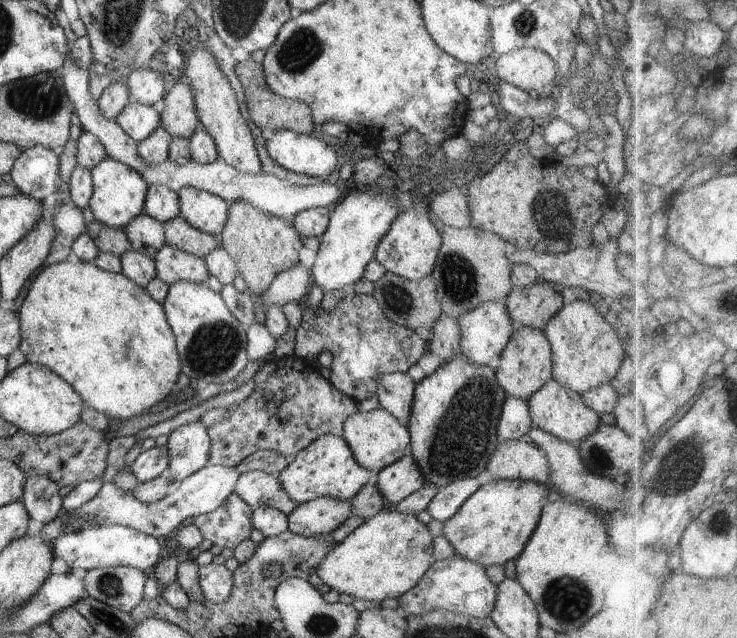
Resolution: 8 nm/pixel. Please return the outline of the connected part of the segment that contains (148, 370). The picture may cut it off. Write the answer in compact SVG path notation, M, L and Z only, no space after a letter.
M71 259L52 266L42 268L36 278L32 280L26 298L17 311L18 320L20 320L20 341L21 350L26 356L26 360L30 363L44 365L46 368L53 370L60 378L63 378L80 396L86 407L92 407L94 410L106 414L110 419L129 419L133 416L142 414L154 406L156 402L162 402L164 398L170 396L173 392L172 388L178 380L180 372L182 372L182 362L180 362L180 354L178 354L176 340L172 328L168 324L166 313L163 305L156 302L145 287L138 286L132 282L130 278L120 273L111 273L98 268L93 262L84 262L77 259Z

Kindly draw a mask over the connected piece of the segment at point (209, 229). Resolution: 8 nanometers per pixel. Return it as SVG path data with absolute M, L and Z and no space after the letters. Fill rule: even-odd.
M184 187L177 192L180 216L208 234L220 234L228 220L229 203L210 192Z

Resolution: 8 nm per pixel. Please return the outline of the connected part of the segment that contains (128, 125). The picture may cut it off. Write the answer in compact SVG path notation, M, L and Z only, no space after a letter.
M132 100L115 118L122 130L137 143L161 126L161 116L150 104Z

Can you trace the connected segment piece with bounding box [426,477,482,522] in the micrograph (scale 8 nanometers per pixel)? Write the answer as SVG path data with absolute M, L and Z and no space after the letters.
M467 478L441 487L427 506L428 514L440 522L452 518L464 501L482 486L480 478Z

